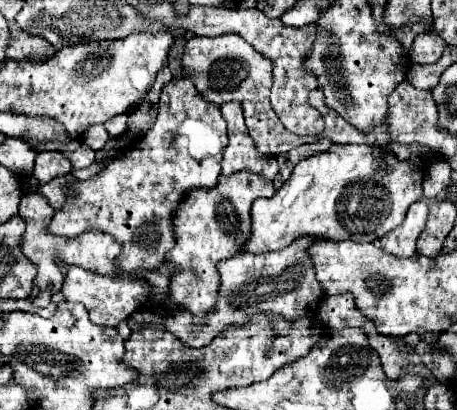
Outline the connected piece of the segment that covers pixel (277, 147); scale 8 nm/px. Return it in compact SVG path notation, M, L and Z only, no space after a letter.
M268 99L260 103L244 103L244 119L246 127L250 127L250 137L262 153L276 157L298 145L298 137L280 123L276 113L272 113Z

